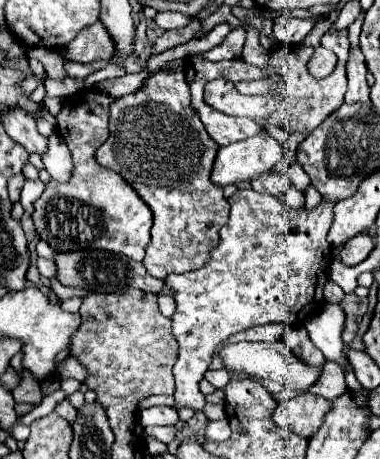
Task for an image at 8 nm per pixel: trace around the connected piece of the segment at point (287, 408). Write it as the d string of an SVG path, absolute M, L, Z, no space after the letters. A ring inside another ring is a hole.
M302 393L284 403L278 403L278 409L274 411L274 421L280 427L296 431L298 435L310 439L322 427L328 409L328 399L314 393Z

